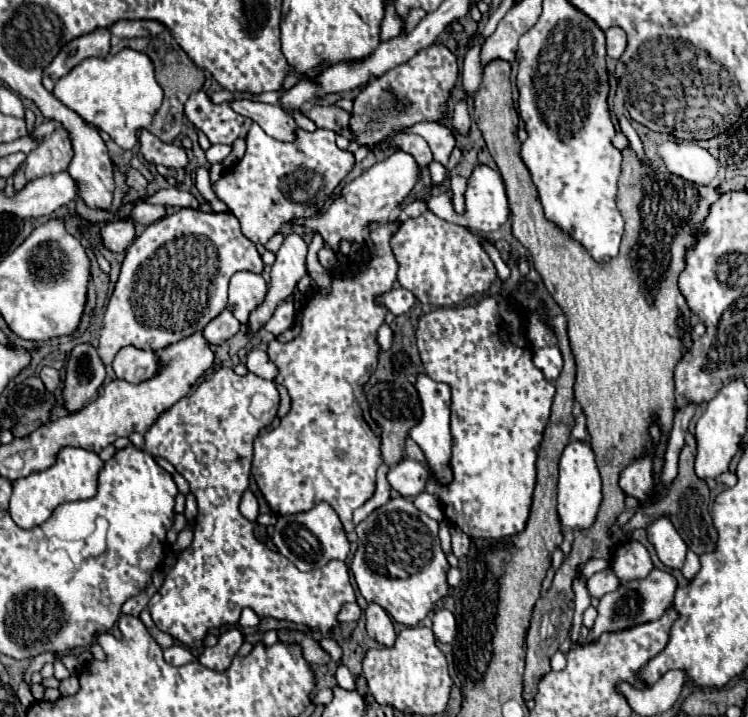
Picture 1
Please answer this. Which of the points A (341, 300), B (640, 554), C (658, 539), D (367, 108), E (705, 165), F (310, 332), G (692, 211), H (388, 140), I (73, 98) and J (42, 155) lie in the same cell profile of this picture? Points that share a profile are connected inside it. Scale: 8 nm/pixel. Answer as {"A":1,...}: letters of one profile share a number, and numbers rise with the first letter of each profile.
{"A":1,"B":2,"C":3,"D":4,"E":5,"F":1,"G":6,"H":4,"I":7,"J":8}

